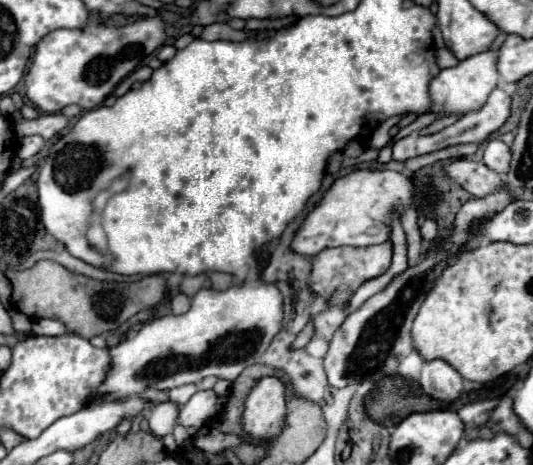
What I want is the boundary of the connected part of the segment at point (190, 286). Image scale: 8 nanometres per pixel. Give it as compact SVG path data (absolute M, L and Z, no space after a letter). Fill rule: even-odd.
M199 274L199 276L183 276L181 280L181 292L189 298L193 298L203 286L205 286L205 274Z

